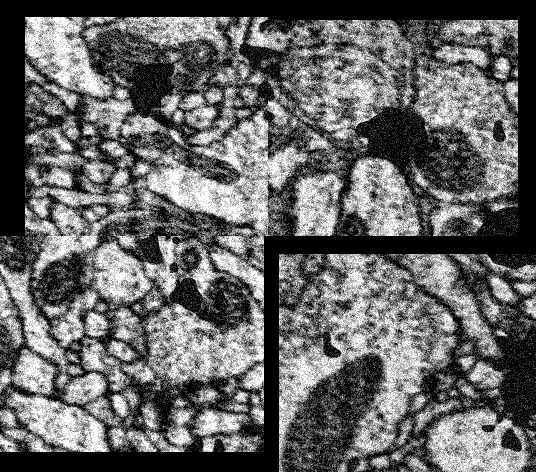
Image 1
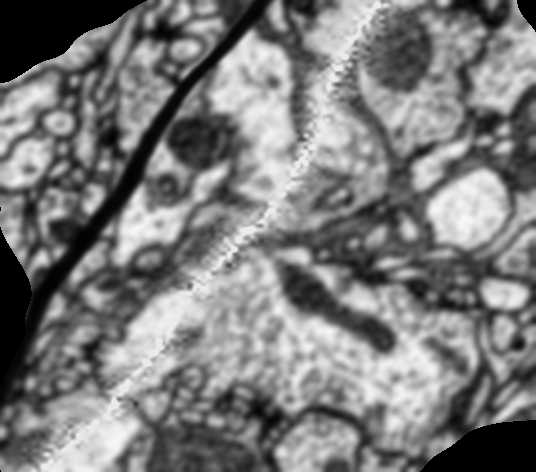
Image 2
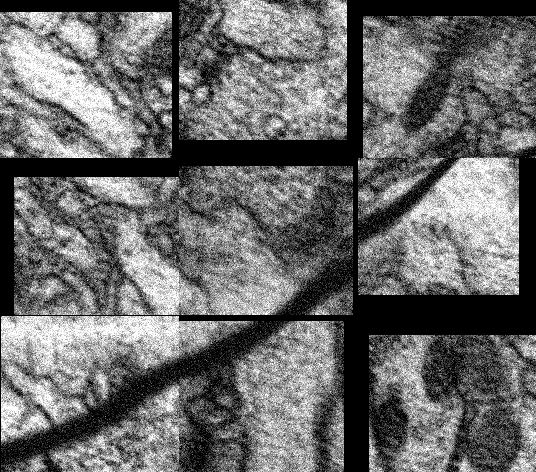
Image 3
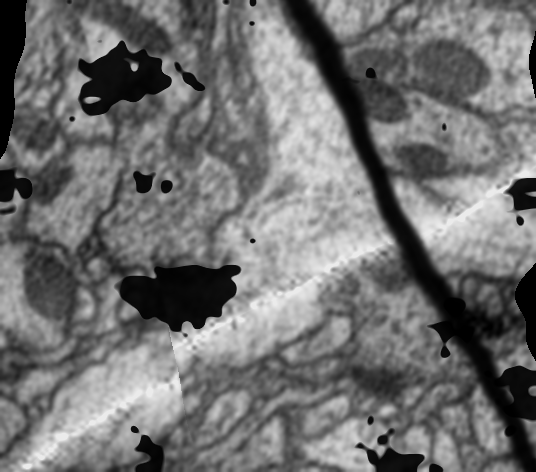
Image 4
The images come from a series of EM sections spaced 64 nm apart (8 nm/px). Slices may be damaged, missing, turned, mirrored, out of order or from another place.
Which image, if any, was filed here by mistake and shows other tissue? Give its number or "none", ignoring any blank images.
none

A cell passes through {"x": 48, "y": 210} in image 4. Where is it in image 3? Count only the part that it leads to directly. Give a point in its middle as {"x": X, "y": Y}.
{"x": 261, "y": 12}

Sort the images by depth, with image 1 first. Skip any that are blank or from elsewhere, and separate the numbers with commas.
1, 2, 3, 4

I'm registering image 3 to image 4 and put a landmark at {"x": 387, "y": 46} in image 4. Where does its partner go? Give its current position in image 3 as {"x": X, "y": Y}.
{"x": 502, "y": 367}

